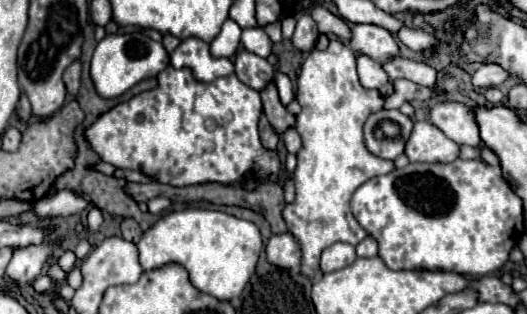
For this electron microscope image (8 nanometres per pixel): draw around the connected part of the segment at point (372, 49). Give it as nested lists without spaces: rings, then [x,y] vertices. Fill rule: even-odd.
[[[355,23],[355,25],[351,25],[351,31],[353,31],[353,39],[351,39],[349,47],[355,51],[355,55],[365,53],[371,59],[375,59],[377,63],[385,63],[387,59],[391,59],[399,53],[395,37],[379,25]]]

